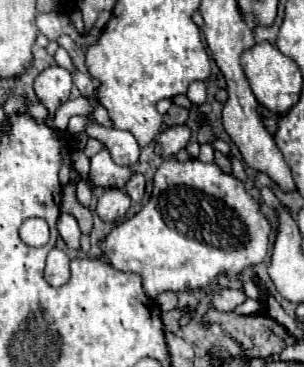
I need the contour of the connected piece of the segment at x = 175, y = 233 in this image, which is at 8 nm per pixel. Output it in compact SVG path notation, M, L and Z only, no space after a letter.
M170 158L170 160L164 160L160 164L160 168L156 170L154 174L154 180L156 180L156 186L152 190L152 196L150 200L146 202L146 206L142 206L140 212L136 212L130 220L124 220L122 224L114 226L110 230L110 234L100 240L100 246L102 246L102 252L104 256L110 260L112 268L120 270L120 272L134 272L138 276L142 276L142 286L146 290L146 294L150 298L156 298L160 292L166 292L166 290L172 290L172 292L180 292L180 290L196 290L196 288L204 288L208 286L218 274L240 274L246 266L252 266L252 264L258 264L266 258L266 252L268 252L268 236L270 236L270 224L268 220L260 214L260 206L258 202L246 192L244 188L244 182L234 178L232 174L224 174L216 164L204 164L200 160L186 160L186 162L178 162L176 158Z

